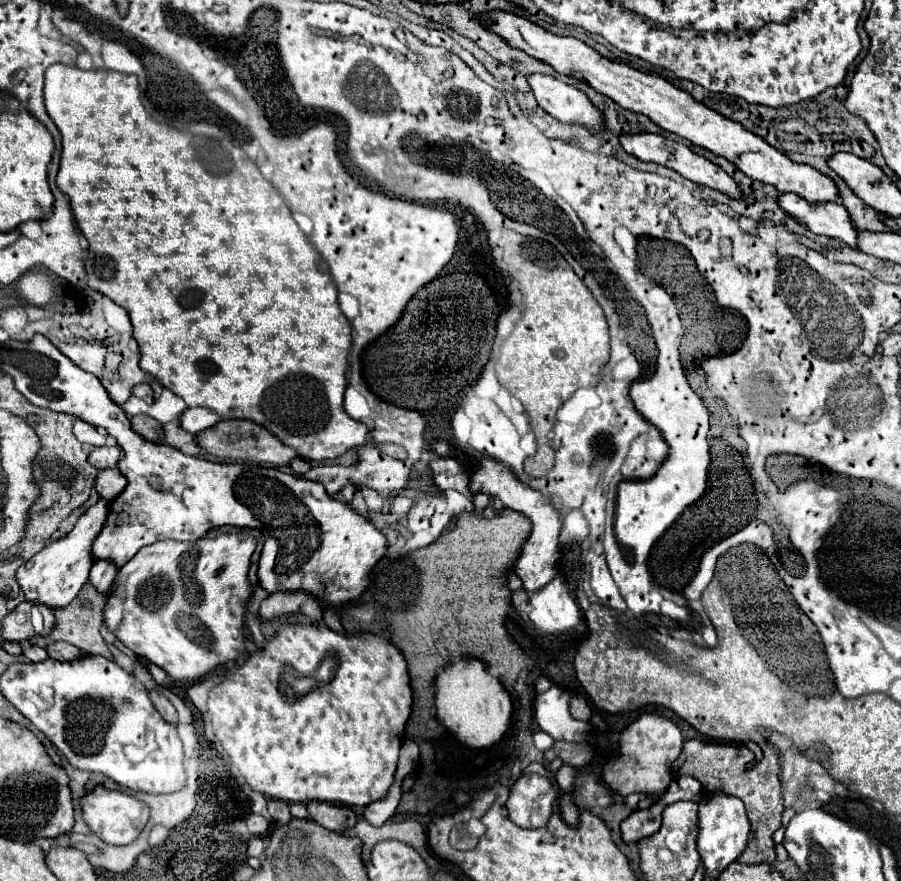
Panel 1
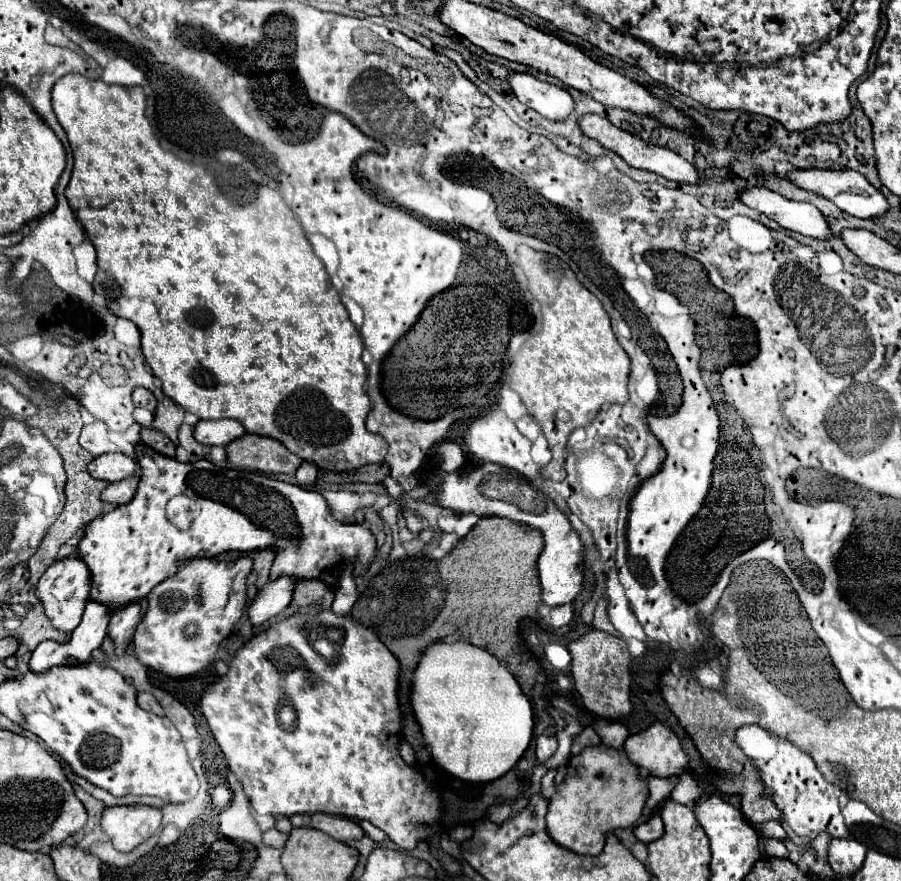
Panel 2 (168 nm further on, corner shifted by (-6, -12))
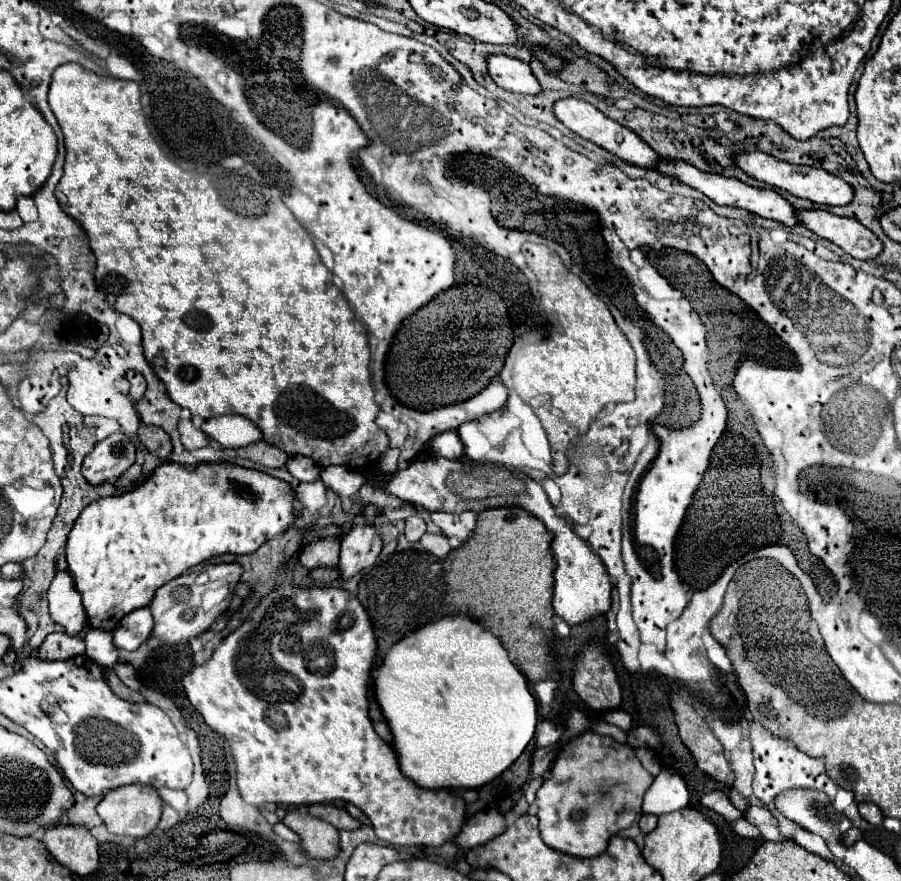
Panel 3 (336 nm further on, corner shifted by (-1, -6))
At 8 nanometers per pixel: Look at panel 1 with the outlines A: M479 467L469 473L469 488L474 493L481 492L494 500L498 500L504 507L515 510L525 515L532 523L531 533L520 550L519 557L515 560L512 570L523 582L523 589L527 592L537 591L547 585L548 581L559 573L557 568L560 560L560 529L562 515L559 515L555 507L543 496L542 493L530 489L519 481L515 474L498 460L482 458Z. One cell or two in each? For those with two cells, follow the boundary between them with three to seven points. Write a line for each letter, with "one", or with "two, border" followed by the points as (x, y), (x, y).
A: one

